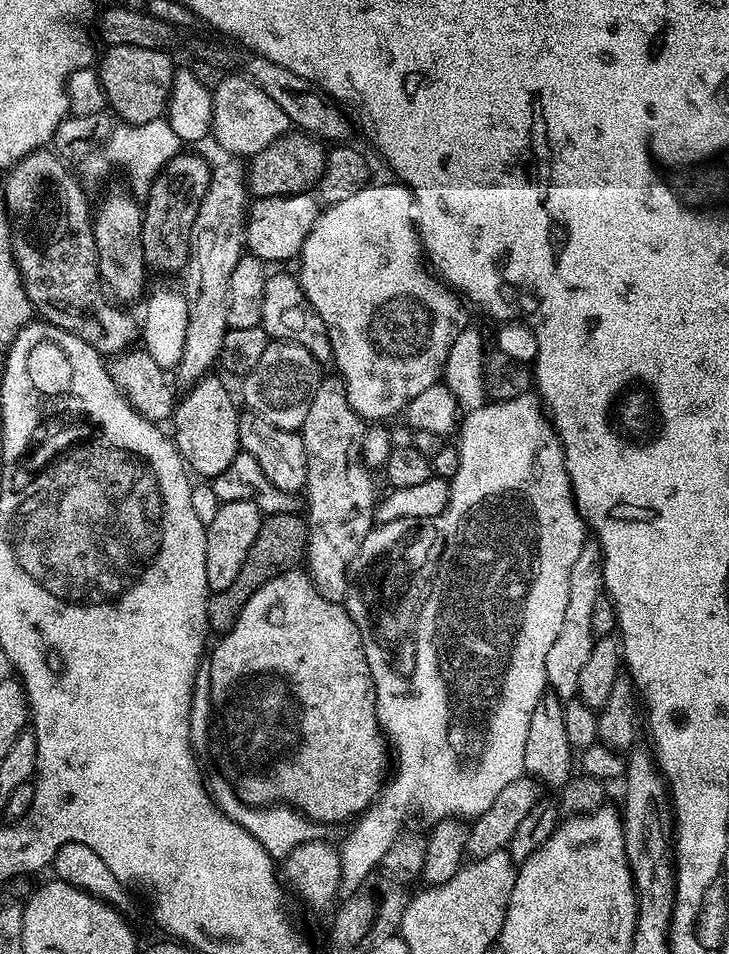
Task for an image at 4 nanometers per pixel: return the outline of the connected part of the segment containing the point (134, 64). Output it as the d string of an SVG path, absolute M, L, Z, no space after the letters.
M111 46L107 51L98 60L98 75L104 87L107 107L117 117L120 115L119 119L125 124L145 124L161 119L168 106L168 95L177 69L167 56L169 53L163 48L142 46Z

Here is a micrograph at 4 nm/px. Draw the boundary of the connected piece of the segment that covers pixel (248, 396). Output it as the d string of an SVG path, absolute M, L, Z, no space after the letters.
M285 340L269 342L258 364L243 377L244 404L249 413L260 416L276 428L299 429L304 423L310 402L318 394L322 365L308 350Z

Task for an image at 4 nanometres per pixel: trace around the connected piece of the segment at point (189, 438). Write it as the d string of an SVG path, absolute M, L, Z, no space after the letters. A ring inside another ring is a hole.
M209 374L195 382L193 391L188 397L181 399L176 405L176 411L170 421L174 433L174 443L185 465L197 477L211 478L222 474L230 462L242 450L240 447L240 418L236 412L236 404L228 393L228 388L216 377ZM176 431L176 436L175 432ZM196 471L196 472L195 472Z

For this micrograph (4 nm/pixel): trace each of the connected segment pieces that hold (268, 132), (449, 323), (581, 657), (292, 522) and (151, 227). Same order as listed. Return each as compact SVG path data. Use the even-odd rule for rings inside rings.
M225 75L212 94L214 102L214 118L212 119L212 136L220 143L220 148L232 158L251 158L265 150L280 136L290 132L286 114L282 114L282 106L273 102L263 90L258 90L247 75Z
M399 182L391 183L369 183L367 188L358 190L358 194L346 198L346 202L327 205L319 219L316 220L316 224L306 238L299 254L301 260L298 275L300 285L310 302L310 306L316 311L318 318L322 318L322 322L326 326L326 334L330 338L330 346L332 347L334 368L340 371L337 373L339 379L344 381L344 389L348 395L350 406L365 422L384 422L388 420L386 419L387 416L399 417L407 408L408 403L414 398L418 398L418 394L422 394L422 390L430 390L430 386L434 386L443 377L444 363L450 354L450 346L454 346L454 338L458 338L458 334L466 326L466 320L464 320L465 301L453 289L449 288L439 276L429 271L422 259L422 245L418 225L414 219L412 193Z
M585 543L578 554L578 562L570 568L570 598L566 602L566 614L562 617L562 630L546 654L546 674L549 689L561 700L573 699L578 692L580 672L592 652L595 635L591 630L594 604L604 592L604 561L595 543Z
M279 512L273 516L265 515L260 522L258 538L254 538L254 546L246 554L246 562L242 562L242 570L234 583L226 586L226 590L213 592L208 597L208 627L213 633L229 632L246 602L268 580L279 576L281 572L291 572L296 564L305 559L308 546L308 521L296 512Z
M181 154L168 161L168 165L152 180L146 199L142 204L144 221L142 230L142 250L144 263L149 269L160 272L179 273L187 266L190 254L190 232L197 217L199 204L210 186L212 168L200 156Z

